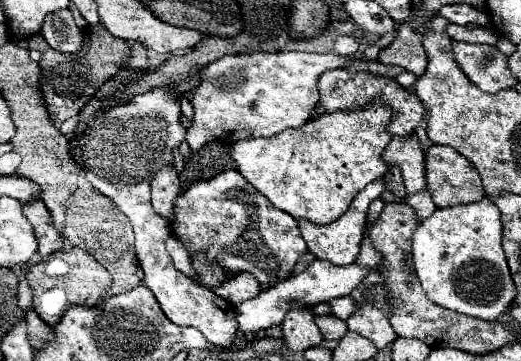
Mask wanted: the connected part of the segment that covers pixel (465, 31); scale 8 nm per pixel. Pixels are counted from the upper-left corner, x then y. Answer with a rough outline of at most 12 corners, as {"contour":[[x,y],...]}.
{"contour":[[449,24],[454,41],[497,44],[489,28]]}

